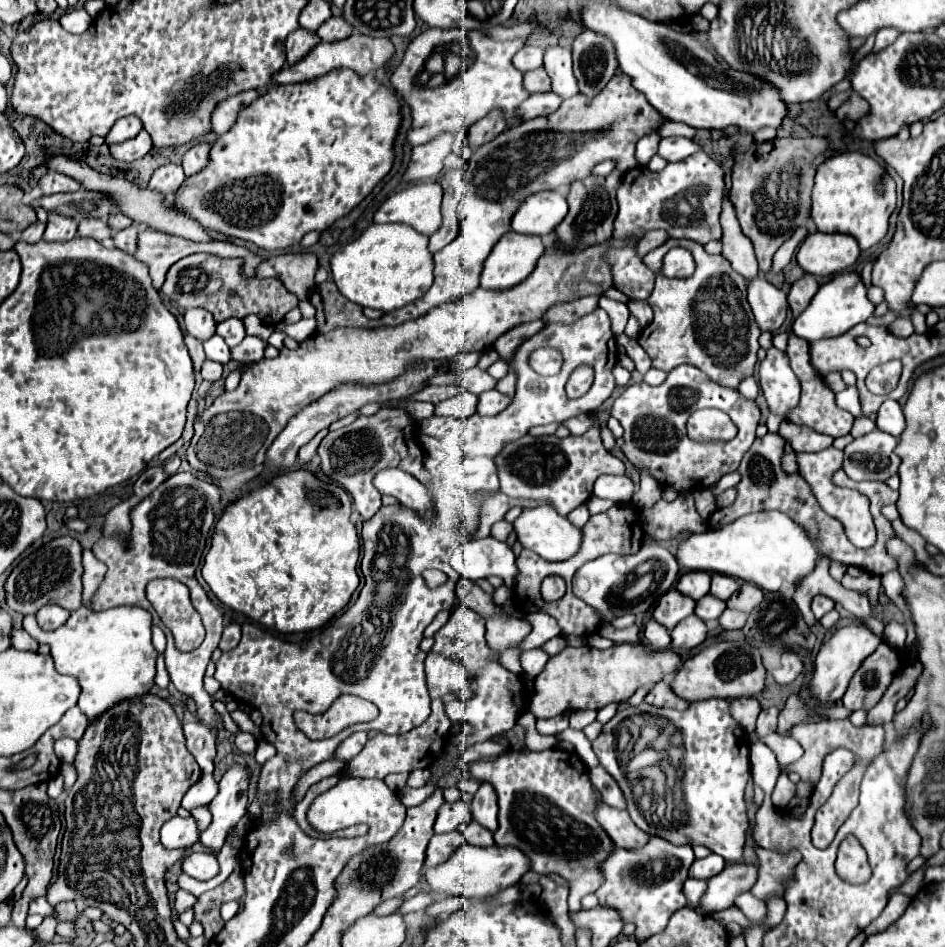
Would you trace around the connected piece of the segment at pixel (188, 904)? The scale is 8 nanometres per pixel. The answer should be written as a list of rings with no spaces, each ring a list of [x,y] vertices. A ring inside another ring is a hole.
[[[179,889],[179,891],[177,891],[177,899],[175,899],[175,911],[181,915],[183,911],[191,909],[191,907],[195,905],[195,901],[197,901],[197,899],[195,899],[191,893]]]

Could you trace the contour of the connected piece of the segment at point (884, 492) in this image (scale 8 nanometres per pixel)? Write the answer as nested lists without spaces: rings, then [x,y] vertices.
[[[767,433],[765,437],[761,439],[755,439],[755,443],[751,445],[751,449],[743,455],[743,461],[739,465],[739,475],[741,475],[741,481],[737,483],[737,499],[733,505],[729,505],[727,509],[719,509],[711,515],[711,519],[707,521],[707,525],[711,529],[719,529],[727,523],[733,523],[735,519],[739,519],[741,515],[747,515],[747,513],[755,513],[755,511],[765,511],[765,509],[777,509],[777,511],[783,511],[787,515],[791,515],[791,519],[797,519],[799,523],[803,523],[803,527],[807,527],[813,535],[819,535],[821,541],[821,551],[825,557],[829,557],[831,561],[839,561],[843,565],[857,565],[857,567],[863,567],[867,573],[873,573],[873,575],[885,575],[893,569],[897,569],[897,563],[893,557],[889,557],[885,553],[885,541],[893,535],[893,527],[889,523],[889,519],[881,513],[881,507],[889,505],[889,503],[897,503],[899,499],[899,493],[889,489],[885,483],[871,483],[871,481],[851,481],[841,469],[833,475],[833,483],[837,487],[849,487],[849,489],[857,489],[859,493],[871,497],[871,505],[873,505],[873,517],[875,517],[875,527],[877,527],[877,543],[871,547],[871,549],[857,549],[851,545],[851,541],[847,539],[845,531],[837,529],[835,525],[835,519],[831,515],[827,515],[821,505],[817,503],[813,491],[811,491],[811,485],[799,475],[787,475],[783,469],[781,469],[781,457],[783,457],[783,451],[785,451],[785,439],[779,435],[779,433]]]

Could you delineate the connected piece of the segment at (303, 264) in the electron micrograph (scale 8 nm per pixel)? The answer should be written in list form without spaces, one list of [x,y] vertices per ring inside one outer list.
[[[301,251],[301,253],[283,253],[277,257],[263,259],[257,265],[255,275],[259,279],[277,277],[299,299],[309,299],[315,287],[313,281],[315,271],[317,271],[317,257],[309,251]]]

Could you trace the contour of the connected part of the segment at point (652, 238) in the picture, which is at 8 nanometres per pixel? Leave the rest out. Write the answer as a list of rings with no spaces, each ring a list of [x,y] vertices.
[[[651,231],[651,235],[647,235],[647,239],[643,239],[643,243],[639,243],[639,255],[645,255],[647,251],[659,247],[663,241],[667,241],[669,235],[663,235],[663,231]]]

